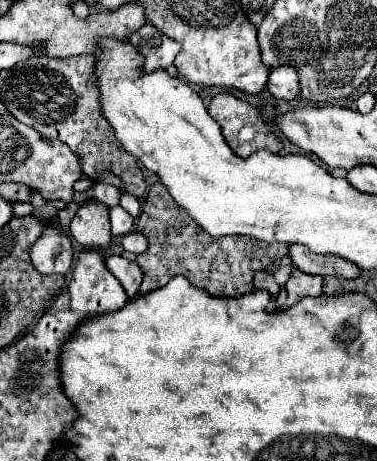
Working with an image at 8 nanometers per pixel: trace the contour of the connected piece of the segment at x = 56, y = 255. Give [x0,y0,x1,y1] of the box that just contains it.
[30,225,74,275]

